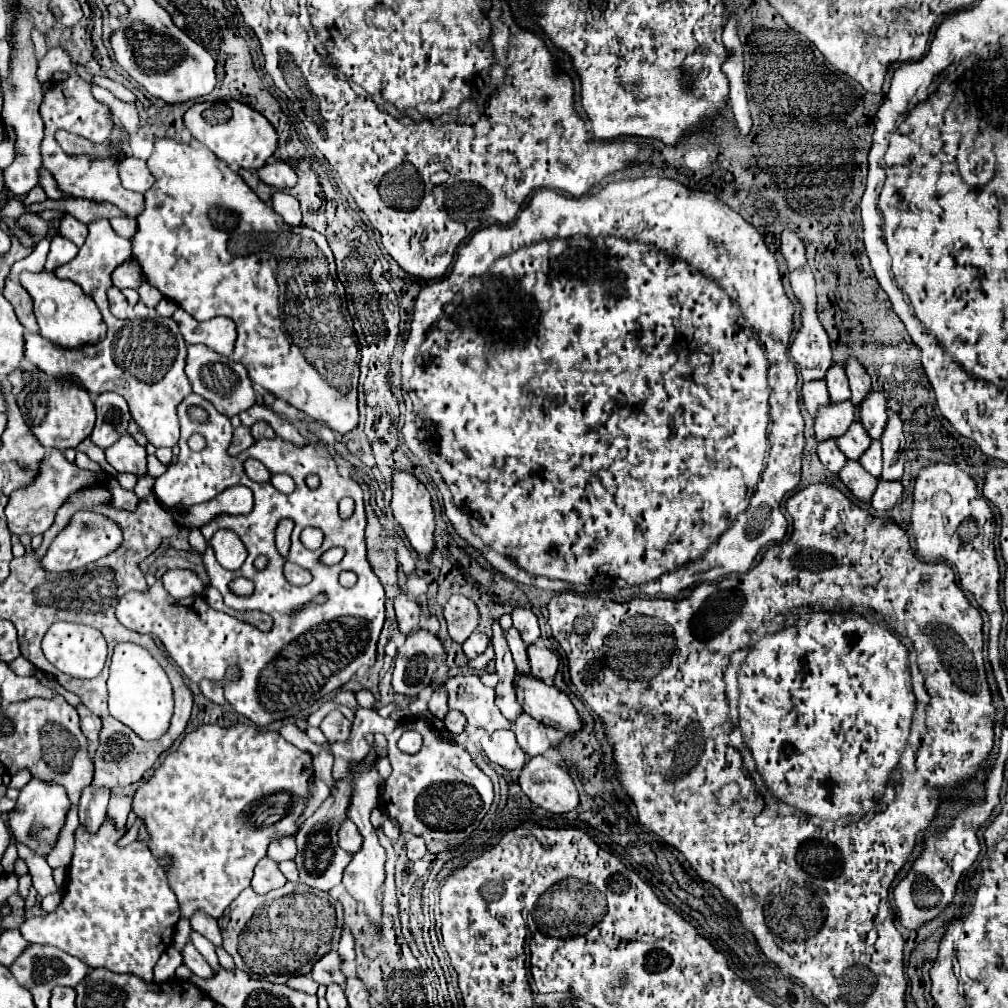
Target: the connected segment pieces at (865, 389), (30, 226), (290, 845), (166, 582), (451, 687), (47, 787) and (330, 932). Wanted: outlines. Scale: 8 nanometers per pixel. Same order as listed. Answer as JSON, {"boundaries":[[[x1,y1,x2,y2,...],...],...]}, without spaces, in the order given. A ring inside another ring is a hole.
{"boundaries":[[[849,360,847,364,847,376,849,376,849,386,851,386,851,402,855,406,855,422,861,422,859,418,859,406,863,402,863,398,867,398,867,394,873,390,871,388,871,378,865,372,865,368,857,362,857,360]],[[29,212,29,214,23,214,21,220,19,220,19,226,27,228,37,240,45,238,45,232,47,232,47,222,37,214,37,212]],[[295,836,281,838,281,840,273,840,269,844,267,856,275,862,283,862,283,860,294,860,297,854,297,846]],[[175,570,163,574,163,586,169,590,169,594,177,600,189,598,189,596,203,596,205,586,197,574,191,570]],[[477,674,453,676,443,686,449,696,449,708,459,710,469,724,487,732,513,726,495,706,495,690,485,686]],[[31,778,31,782,21,790,21,794,17,798,17,808,9,814,9,826,11,826,15,840,27,844,37,854,47,856,49,846,55,844,59,838,59,828,65,824,69,806,71,806,71,802,67,798,67,792,63,790,63,786,47,784,47,782,39,782,39,778]],[[287,882,287,886,283,886,281,890,271,890,263,896,255,894,253,888,245,888,219,918,219,928,223,934,223,948,233,956,237,968,257,976,271,976,275,978,275,982,287,982,291,976,309,974,309,968,339,942,335,908,329,902,329,896,315,888,301,886,299,882,293,886,289,886]]]}

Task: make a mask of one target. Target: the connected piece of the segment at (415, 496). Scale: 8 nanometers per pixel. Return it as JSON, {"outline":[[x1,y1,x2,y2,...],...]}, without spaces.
{"outline":[[395,472,393,474,393,500,391,500,391,510,397,520,397,524,403,528,411,548,417,552,417,556,425,562,431,560,433,548,435,548,435,514,431,506,431,496,429,490,409,472]]}

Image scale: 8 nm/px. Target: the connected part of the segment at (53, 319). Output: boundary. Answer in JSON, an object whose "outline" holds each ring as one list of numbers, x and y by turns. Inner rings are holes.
{"outline":[[21,272,19,276,21,286,31,294,35,302,35,316,41,330,41,336,59,342,59,346,75,348,83,344,95,344,105,338,105,322,101,318,99,308,95,306,93,298,87,296,75,282,59,280,53,272]]}

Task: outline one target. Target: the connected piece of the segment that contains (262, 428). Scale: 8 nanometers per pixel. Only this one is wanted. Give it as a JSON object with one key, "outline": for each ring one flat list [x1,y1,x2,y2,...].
{"outline":[[257,422,257,424,251,426,251,436,253,436,255,440,261,440,261,438,273,438,275,432,273,432,273,428,271,428,267,422]]}

